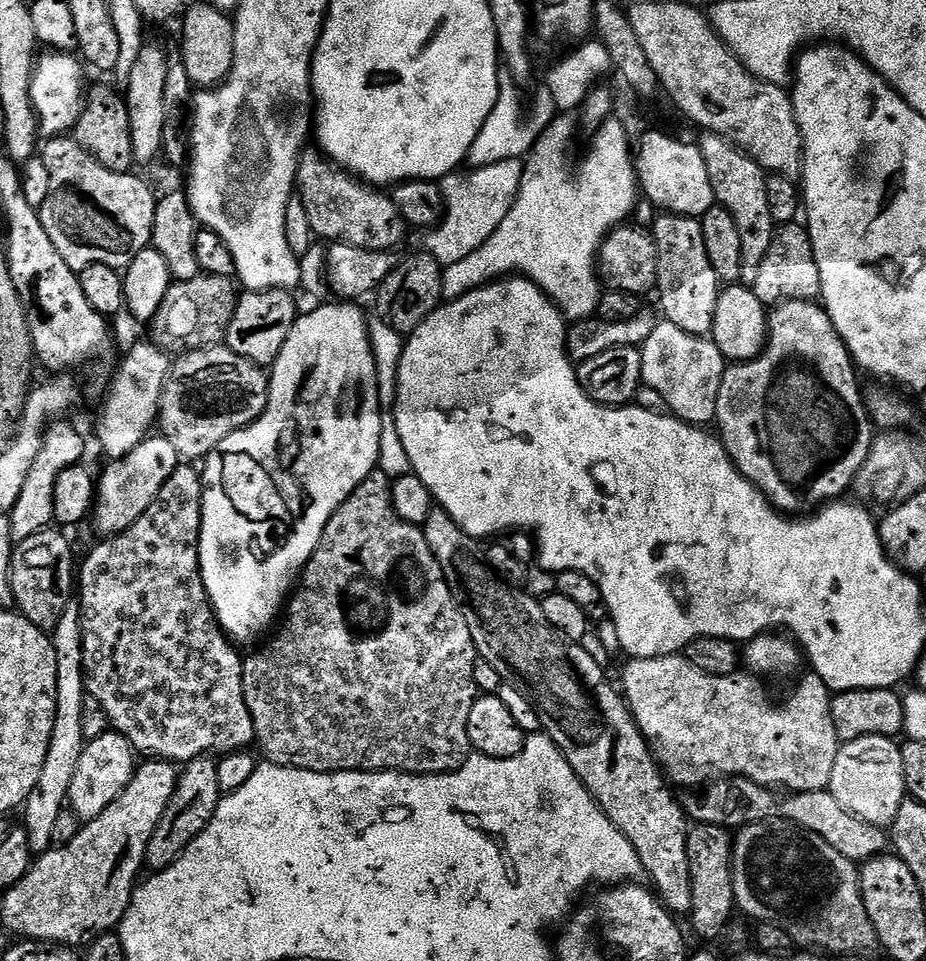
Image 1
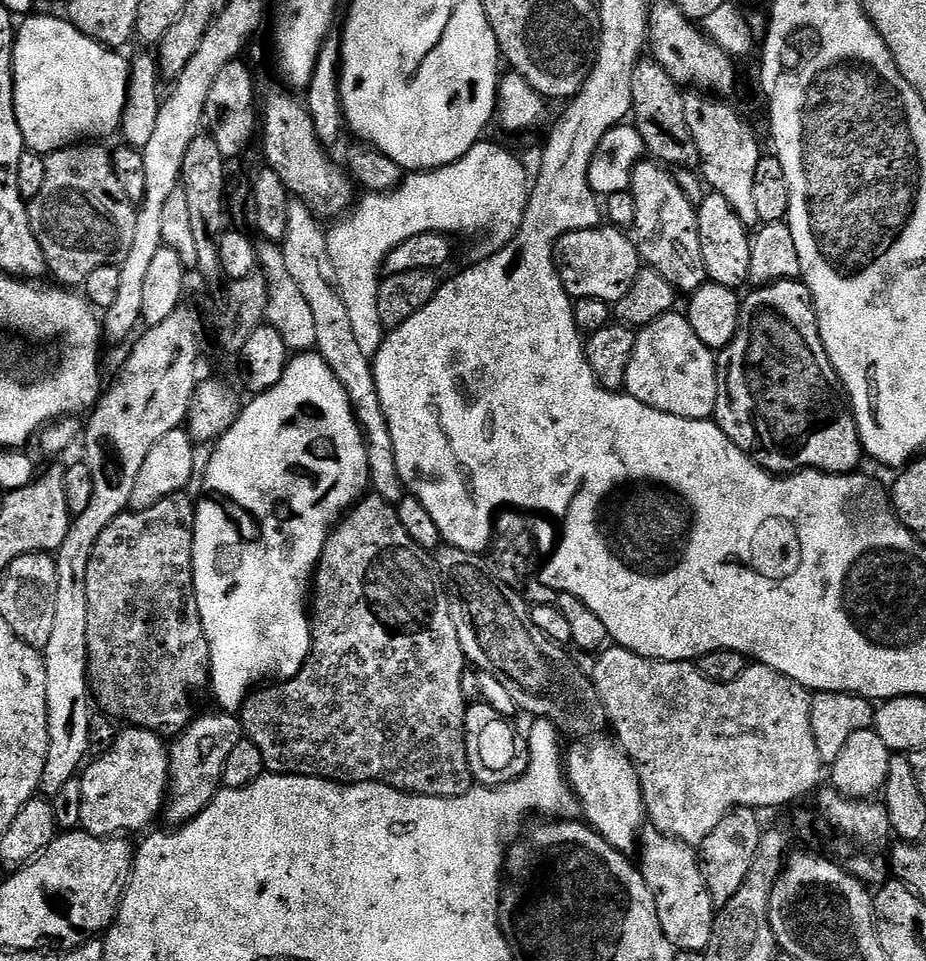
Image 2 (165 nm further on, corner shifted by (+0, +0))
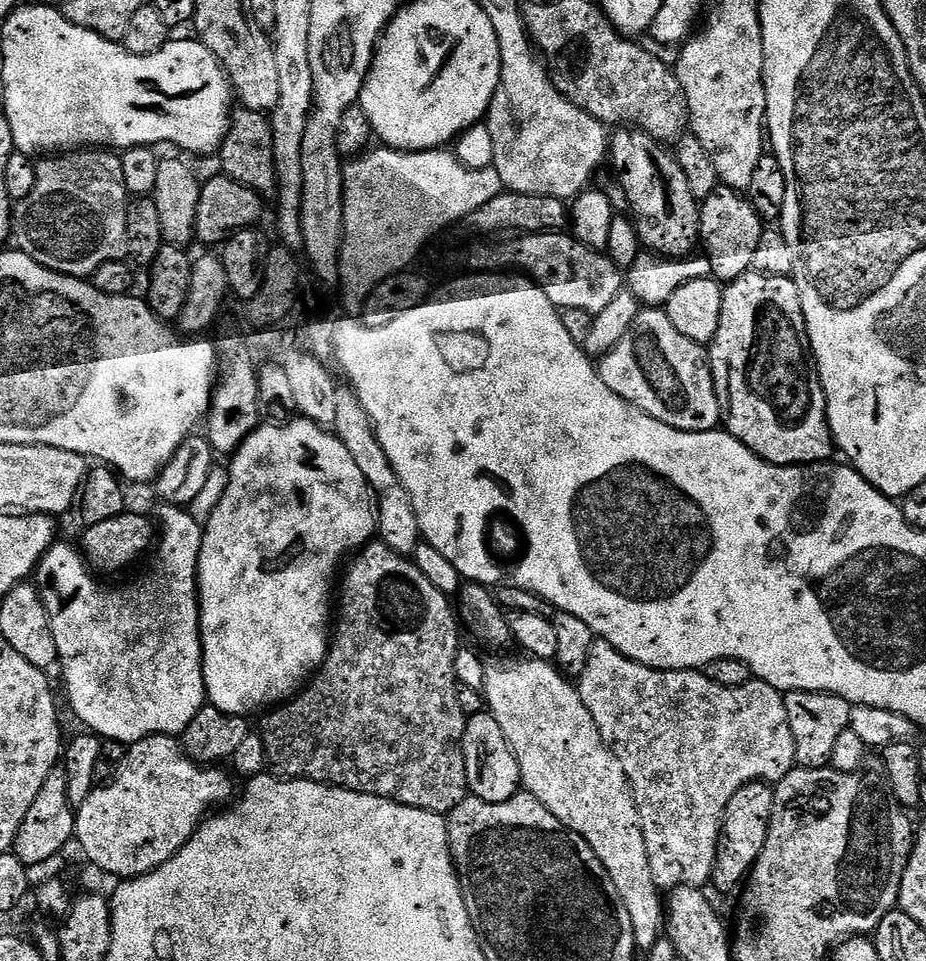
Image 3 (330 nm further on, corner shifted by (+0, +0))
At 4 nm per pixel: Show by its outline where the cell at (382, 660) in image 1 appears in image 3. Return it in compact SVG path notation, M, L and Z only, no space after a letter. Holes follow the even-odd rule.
M369 542L351 557L352 565L344 576L344 589L338 592L338 619L334 624L334 635L330 640L328 657L318 671L308 681L306 687L295 698L273 707L268 717L261 722L258 735L265 744L267 767L271 775L285 780L313 780L319 784L333 784L335 788L345 788L351 792L365 792L371 796L381 796L411 808L421 808L431 812L447 814L470 795L464 761L464 731L468 725L462 706L458 706L458 685L454 662L460 653L461 625L453 601L438 586L426 579L426 574L418 570L415 559L390 550L382 542Z

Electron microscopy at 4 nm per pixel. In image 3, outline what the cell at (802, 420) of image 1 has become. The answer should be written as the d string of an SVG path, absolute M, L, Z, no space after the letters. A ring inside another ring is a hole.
M751 271L724 288L722 322L718 322L718 334L714 334L710 345L710 367L726 431L751 452L766 462L785 466L823 464L833 459L826 394L812 356L802 298L791 275L768 276Z

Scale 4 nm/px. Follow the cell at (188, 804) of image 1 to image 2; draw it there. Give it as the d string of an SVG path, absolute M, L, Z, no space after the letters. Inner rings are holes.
M215 710L209 716L197 715L187 728L175 737L168 748L168 794L162 809L162 820L178 829L189 824L220 792L223 770L234 746L245 739L239 715Z

